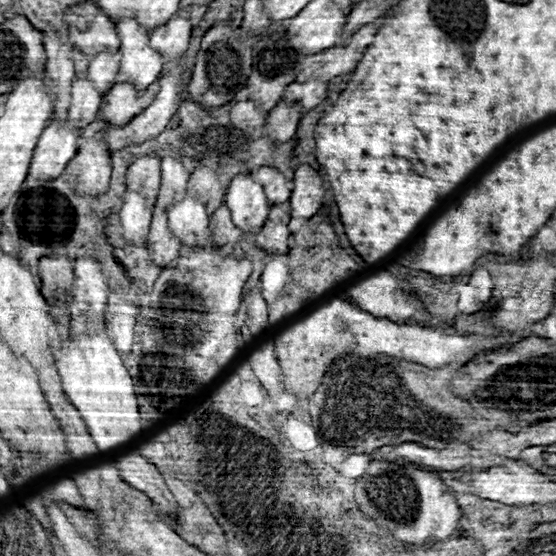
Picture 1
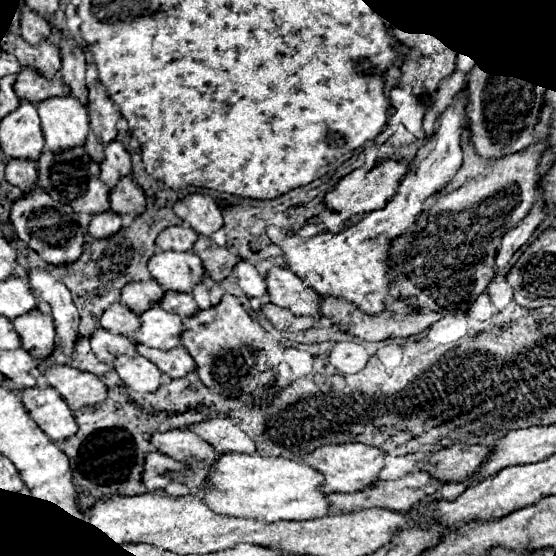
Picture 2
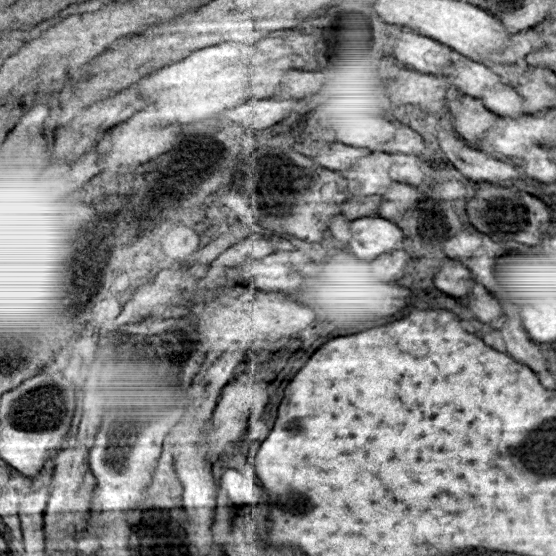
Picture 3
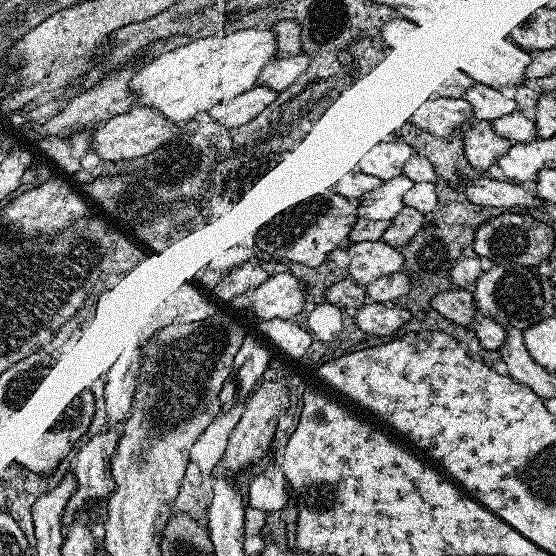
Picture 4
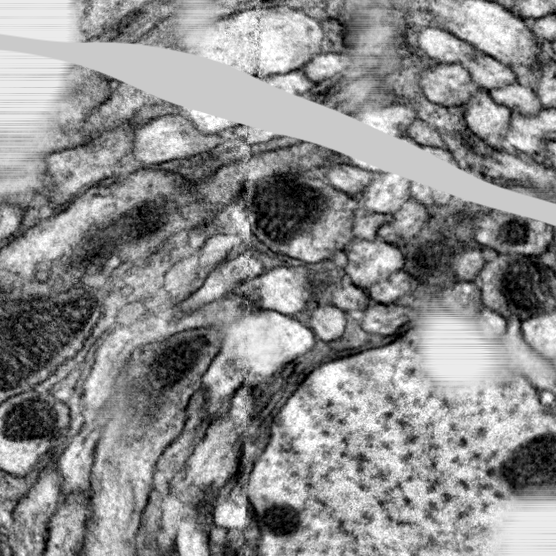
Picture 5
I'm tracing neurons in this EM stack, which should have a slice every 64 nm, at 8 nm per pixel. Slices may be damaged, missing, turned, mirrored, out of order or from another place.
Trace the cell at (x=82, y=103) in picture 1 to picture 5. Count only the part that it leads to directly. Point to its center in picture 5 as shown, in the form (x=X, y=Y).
(x=493, y=75)

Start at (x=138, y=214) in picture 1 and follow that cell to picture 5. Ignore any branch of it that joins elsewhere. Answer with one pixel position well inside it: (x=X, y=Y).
(x=390, y=124)

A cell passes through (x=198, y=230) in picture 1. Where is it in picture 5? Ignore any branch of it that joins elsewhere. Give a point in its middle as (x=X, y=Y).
(x=385, y=197)

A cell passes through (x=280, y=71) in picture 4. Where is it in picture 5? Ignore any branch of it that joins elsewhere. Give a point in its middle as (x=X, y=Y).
(x=326, y=65)

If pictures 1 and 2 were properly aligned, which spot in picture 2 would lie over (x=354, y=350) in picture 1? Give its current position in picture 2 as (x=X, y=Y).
(x=399, y=242)

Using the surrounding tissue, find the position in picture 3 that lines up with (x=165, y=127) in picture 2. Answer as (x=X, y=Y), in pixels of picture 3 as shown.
(x=449, y=357)

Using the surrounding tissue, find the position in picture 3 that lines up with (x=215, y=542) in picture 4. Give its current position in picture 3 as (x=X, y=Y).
(x=188, y=529)

